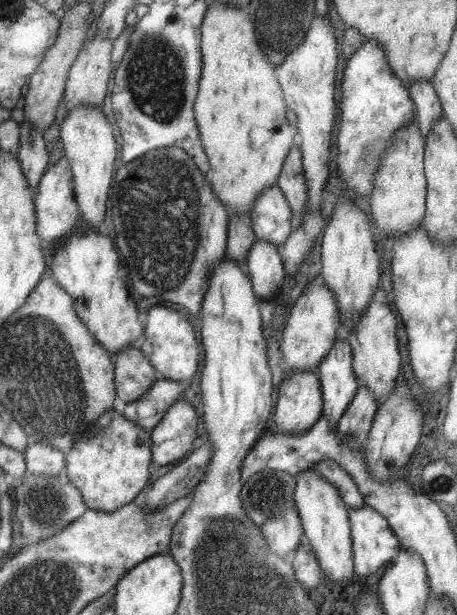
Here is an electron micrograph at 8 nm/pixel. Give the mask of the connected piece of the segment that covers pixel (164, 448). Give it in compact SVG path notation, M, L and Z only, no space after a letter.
M183 396L173 403L165 416L151 430L152 434L152 462L165 466L173 464L196 447L197 410Z

